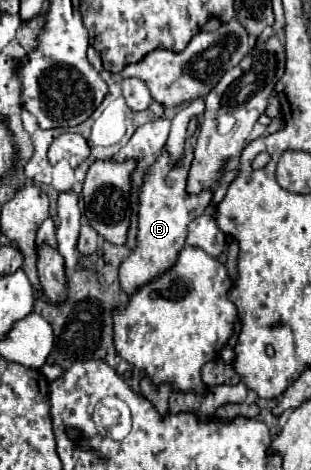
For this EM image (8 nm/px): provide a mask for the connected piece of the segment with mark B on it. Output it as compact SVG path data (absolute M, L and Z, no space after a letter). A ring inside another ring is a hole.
M192 117L188 123L188 135L186 135L182 159L174 161L170 157L168 149L164 147L162 155L154 161L154 165L150 165L150 169L144 175L144 183L142 183L140 195L138 195L136 249L120 265L120 285L126 293L132 293L134 289L138 289L138 285L142 285L142 281L150 281L150 277L158 277L158 273L162 273L162 269L168 269L170 265L174 265L178 251L184 247L184 241L186 241L188 223L192 221L192 217L202 215L212 201L214 187L204 189L198 195L190 195L186 191L188 171L190 171L190 163L194 157L192 135L198 131L198 125L200 125L198 117Z

